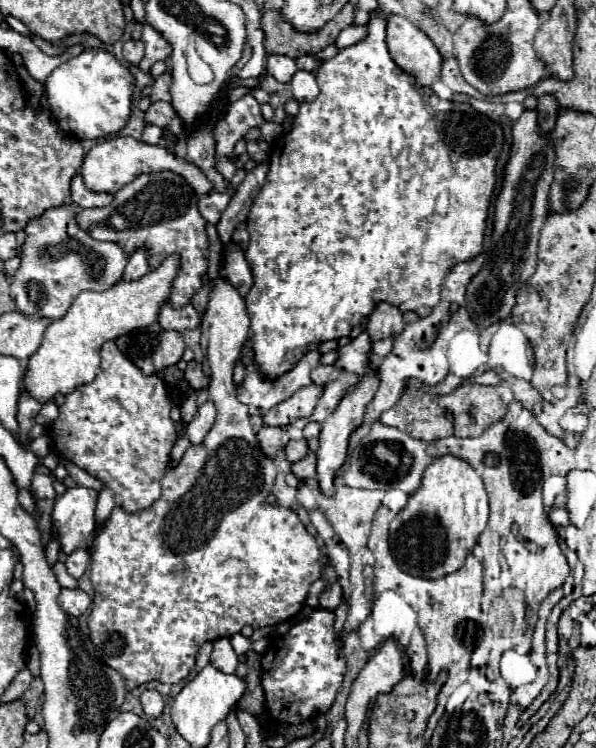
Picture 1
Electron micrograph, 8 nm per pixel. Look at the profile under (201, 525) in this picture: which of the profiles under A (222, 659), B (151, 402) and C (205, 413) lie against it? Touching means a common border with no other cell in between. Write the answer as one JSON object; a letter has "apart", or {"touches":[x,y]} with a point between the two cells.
{"A":{"touches":[220,638]},"B":{"touches":[142,508]},"C":{"touches":[211,425]}}

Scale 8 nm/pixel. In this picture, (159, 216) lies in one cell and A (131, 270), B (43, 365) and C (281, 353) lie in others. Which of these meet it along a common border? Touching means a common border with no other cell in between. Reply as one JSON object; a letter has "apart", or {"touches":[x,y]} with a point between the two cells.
{"A":{"touches":[146,255]},"B":{"touches":[175,275]},"C":"apart"}

